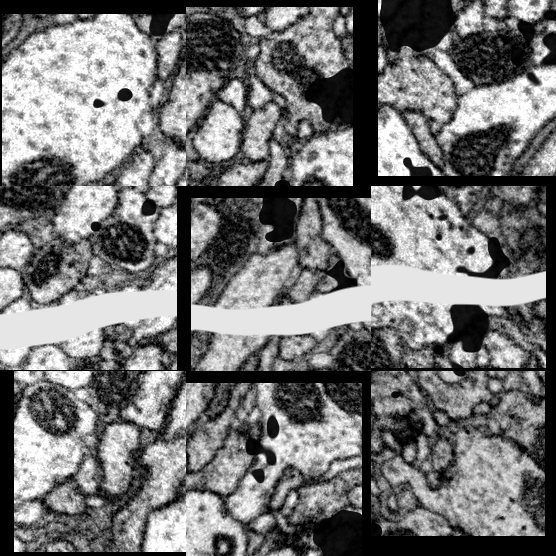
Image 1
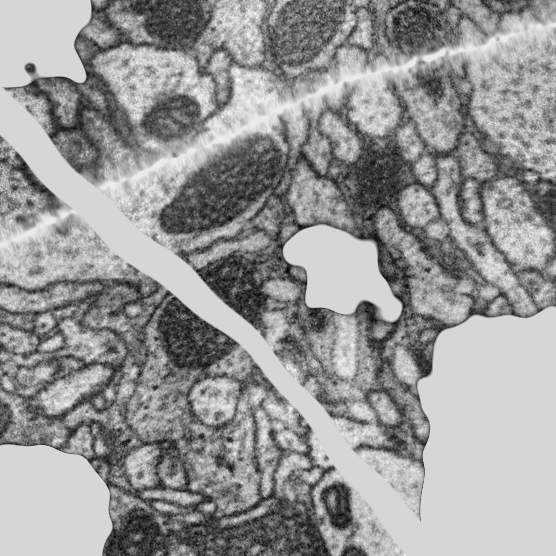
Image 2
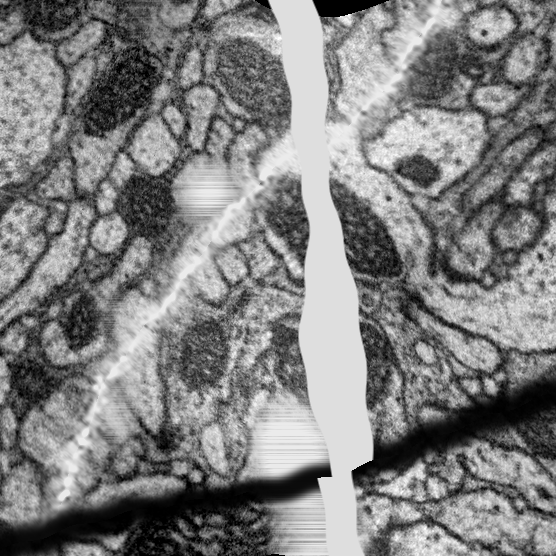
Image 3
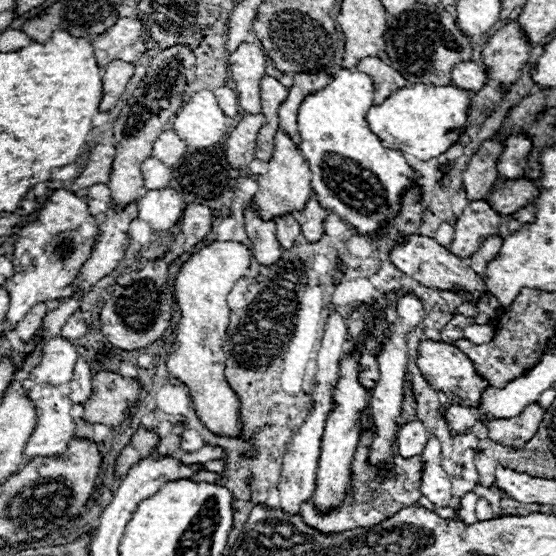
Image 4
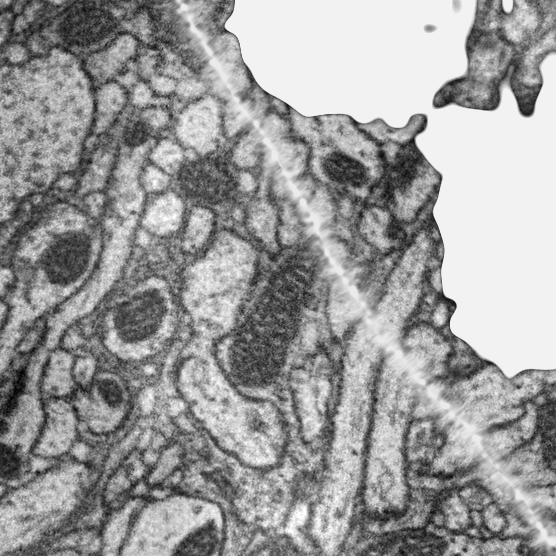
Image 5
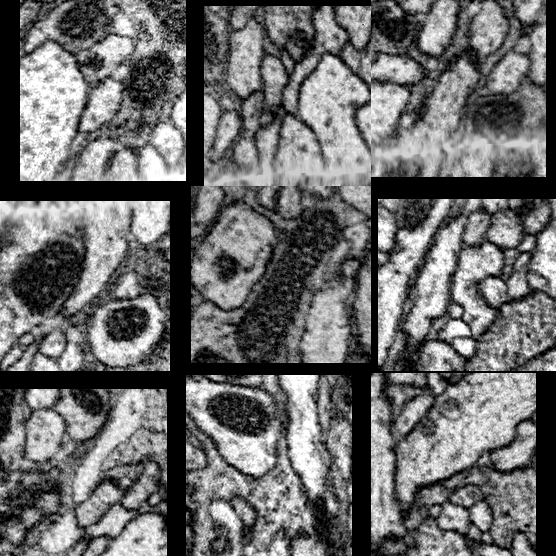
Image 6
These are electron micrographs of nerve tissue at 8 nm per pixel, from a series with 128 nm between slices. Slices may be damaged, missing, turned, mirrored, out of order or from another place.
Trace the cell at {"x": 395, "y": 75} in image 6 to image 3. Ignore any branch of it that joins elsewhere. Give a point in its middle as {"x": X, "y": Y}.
{"x": 497, "y": 99}

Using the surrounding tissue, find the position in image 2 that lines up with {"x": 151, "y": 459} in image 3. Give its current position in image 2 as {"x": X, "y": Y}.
{"x": 374, "y": 418}

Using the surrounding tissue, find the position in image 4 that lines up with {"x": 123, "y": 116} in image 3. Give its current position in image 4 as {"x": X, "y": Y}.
{"x": 173, "y": 96}

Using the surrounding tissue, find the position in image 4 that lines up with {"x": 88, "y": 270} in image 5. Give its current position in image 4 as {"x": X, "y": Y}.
{"x": 82, "y": 262}

